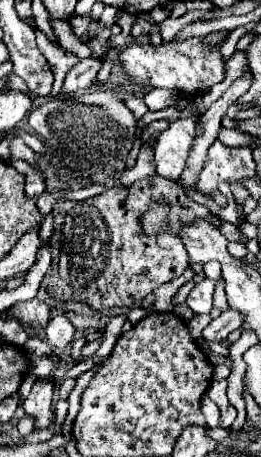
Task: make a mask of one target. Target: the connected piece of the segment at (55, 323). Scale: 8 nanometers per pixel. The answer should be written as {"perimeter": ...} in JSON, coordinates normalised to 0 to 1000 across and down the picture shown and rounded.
{"perimeter":[[[253,687],[207,691],[176,713],[176,748],[192,757],[238,766],[245,753],[261,753],[276,744],[276,726],[284,726],[284,713],[253,696]]]}

